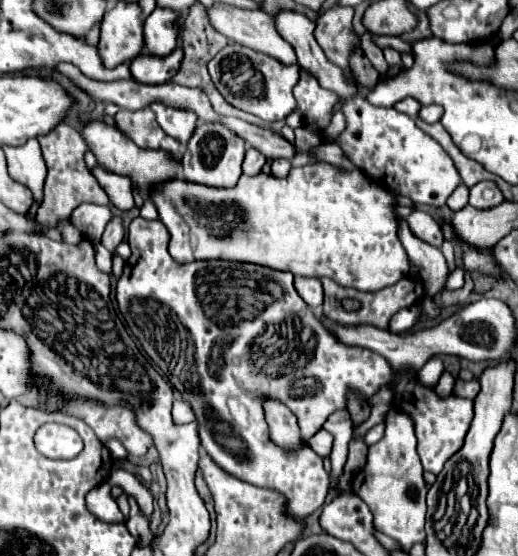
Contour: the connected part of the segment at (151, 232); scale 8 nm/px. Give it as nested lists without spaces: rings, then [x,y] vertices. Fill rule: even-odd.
[[[141,216],[129,224],[129,246],[131,258],[125,262],[123,276],[117,282],[117,302],[121,314],[125,314],[131,332],[141,342],[147,356],[161,368],[165,378],[177,388],[185,402],[191,404],[197,426],[201,448],[205,454],[227,474],[255,484],[259,488],[269,488],[281,492],[287,498],[287,510],[295,518],[305,518],[323,506],[329,492],[329,474],[323,468],[323,458],[315,454],[307,442],[303,448],[283,450],[269,438],[267,424],[263,420],[261,398],[275,396],[283,400],[285,406],[297,416],[301,428],[301,438],[309,440],[323,422],[337,410],[347,408],[347,394],[355,392],[365,400],[371,400],[383,386],[391,386],[393,400],[391,408],[405,412],[413,418],[415,434],[419,438],[419,458],[425,470],[439,474],[443,464],[463,446],[465,434],[473,418],[473,400],[449,394],[441,398],[435,386],[425,386],[419,382],[417,370],[395,372],[387,358],[381,354],[343,344],[327,326],[319,320],[311,306],[303,302],[293,286],[293,274],[273,270],[259,264],[227,262],[227,260],[201,260],[191,264],[175,262],[167,252],[167,228],[161,220],[143,220]],[[229,398],[241,402],[247,412],[247,426],[237,426],[229,410]]]

